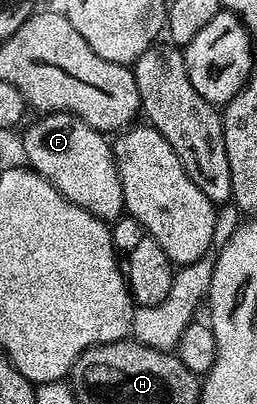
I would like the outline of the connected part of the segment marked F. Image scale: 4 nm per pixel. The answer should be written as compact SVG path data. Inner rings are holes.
M50 112L36 118L37 124L23 132L26 165L51 182L63 198L75 202L75 206L87 210L95 218L106 222L120 220L125 212L123 186L119 182L113 146L106 133L97 132L69 112Z

